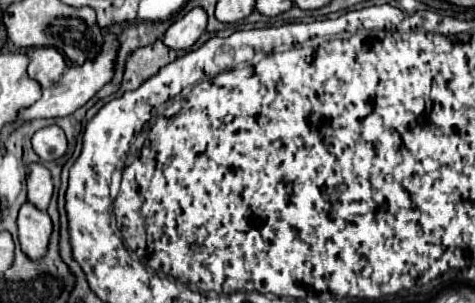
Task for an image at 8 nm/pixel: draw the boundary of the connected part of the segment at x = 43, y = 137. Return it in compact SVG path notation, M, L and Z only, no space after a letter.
M47 126L47 128L41 128L33 134L31 138L31 144L33 144L33 150L35 154L41 158L41 160L57 160L65 154L65 148L67 148L67 138L63 134L63 130L59 126Z

